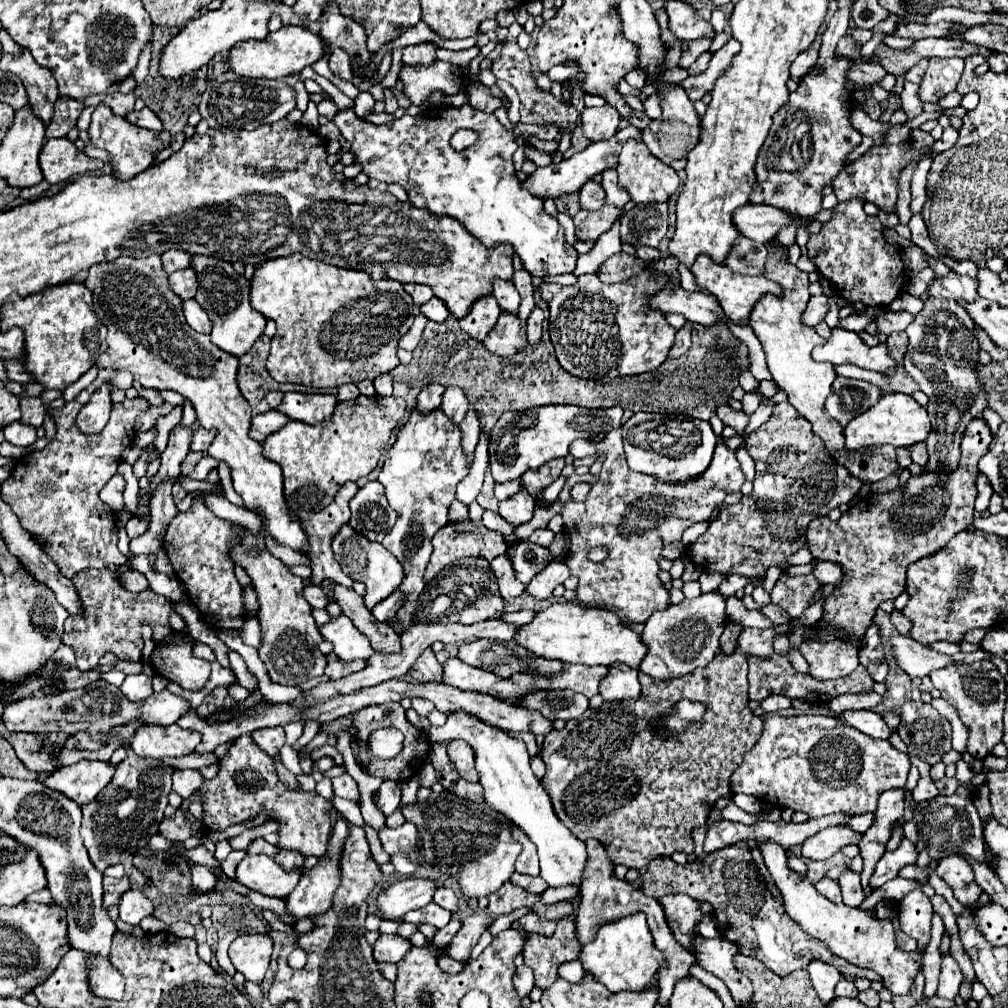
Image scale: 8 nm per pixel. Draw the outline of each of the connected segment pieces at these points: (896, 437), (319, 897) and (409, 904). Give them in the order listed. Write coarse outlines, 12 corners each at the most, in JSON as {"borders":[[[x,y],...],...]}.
{"borders":[[[883,394],[845,426],[849,452],[909,448],[931,432],[927,410]],[[337,820],[325,856],[287,896],[297,920],[327,912],[339,886],[347,820]],[[405,878],[385,888],[379,910],[389,918],[427,906],[441,880]]]}

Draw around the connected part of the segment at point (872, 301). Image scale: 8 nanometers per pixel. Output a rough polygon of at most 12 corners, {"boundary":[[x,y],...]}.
{"boundary":[[863,200],[839,202],[807,256],[847,302],[885,308],[907,282]]}

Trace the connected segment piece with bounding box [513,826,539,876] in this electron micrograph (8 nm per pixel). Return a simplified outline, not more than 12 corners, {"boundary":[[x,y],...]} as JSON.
{"boundary":[[519,826],[513,828],[523,852],[515,862],[519,874],[539,876],[533,842]]}

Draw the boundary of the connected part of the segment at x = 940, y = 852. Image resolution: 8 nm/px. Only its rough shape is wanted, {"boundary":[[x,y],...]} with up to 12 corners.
{"boundary":[[965,784],[917,806],[931,858],[985,862],[983,826]]}

